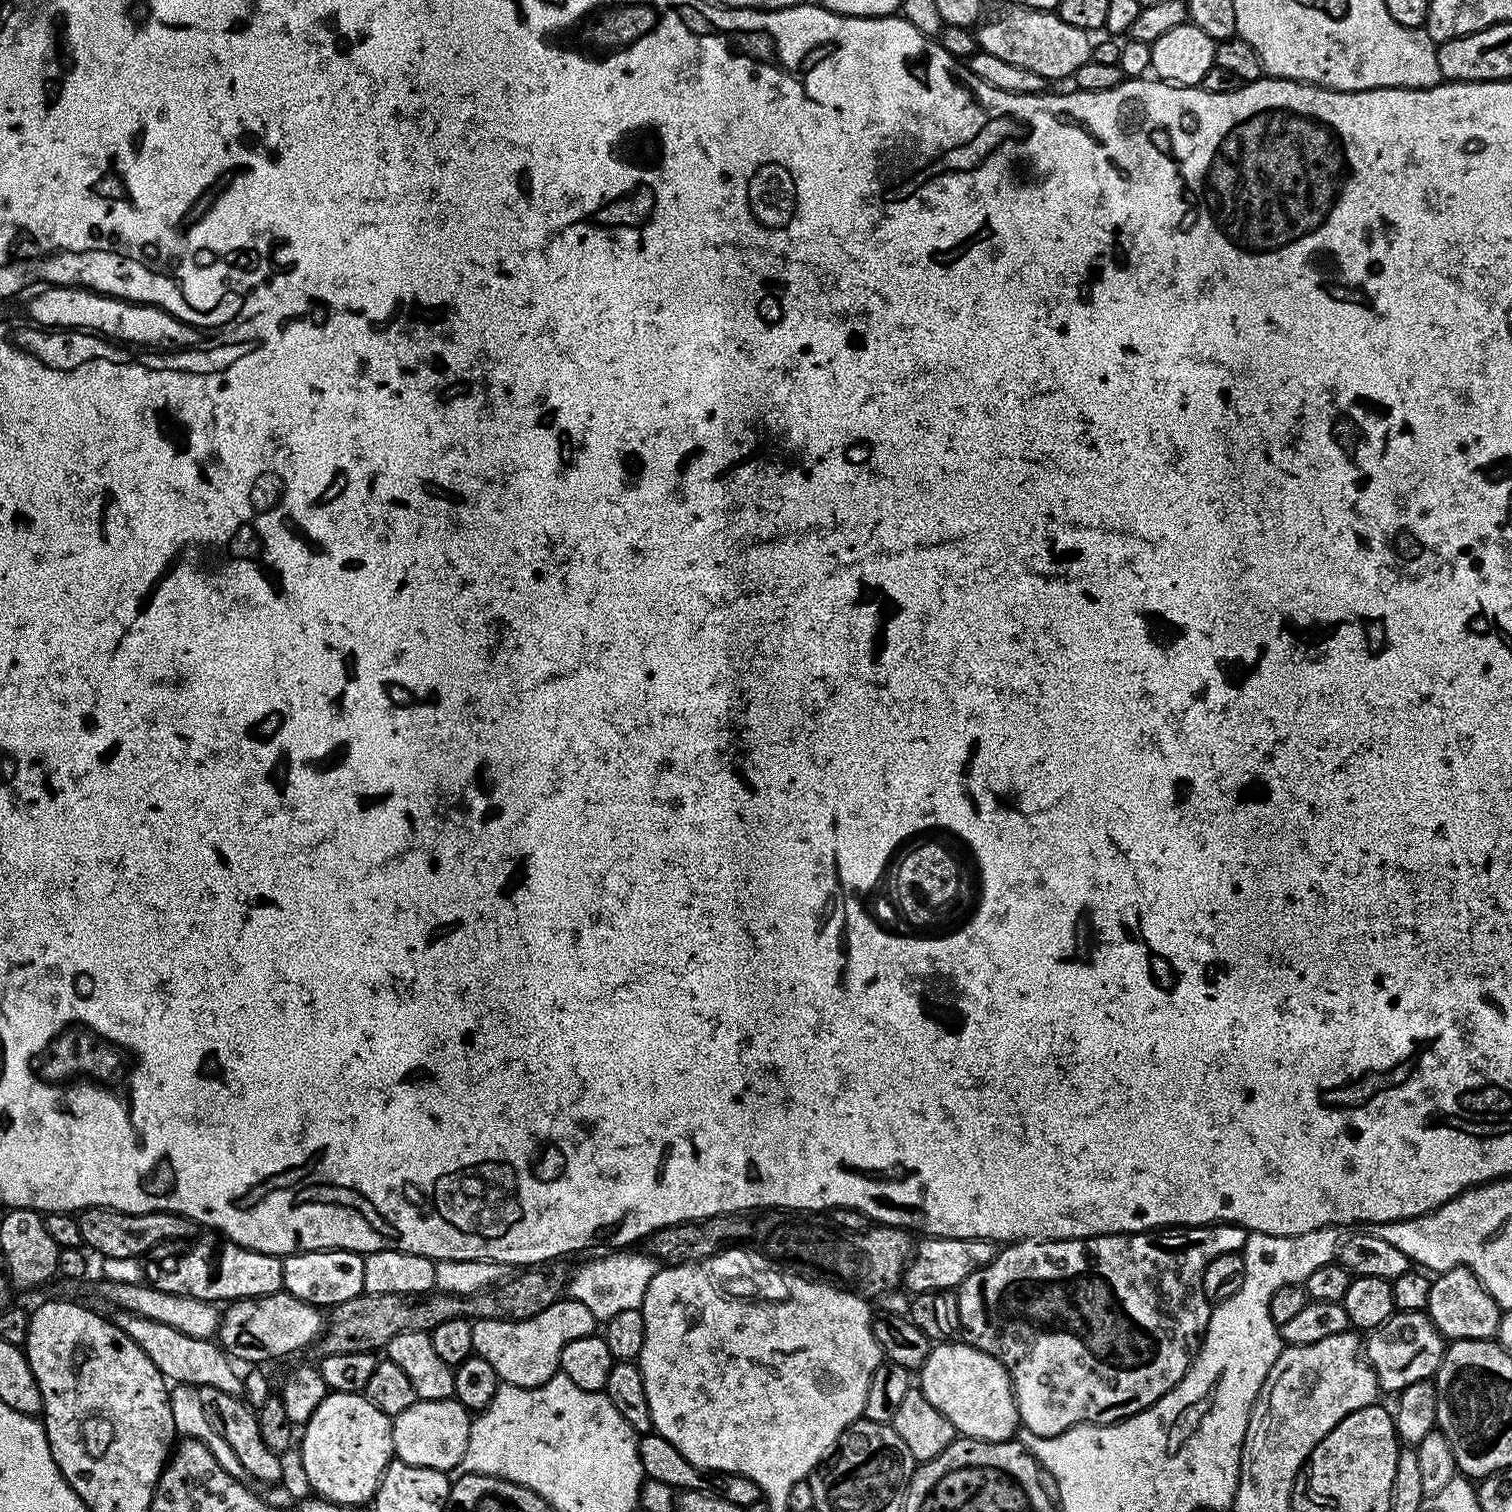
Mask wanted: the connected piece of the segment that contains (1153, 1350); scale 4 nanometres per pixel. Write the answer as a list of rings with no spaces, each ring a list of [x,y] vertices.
[[[1214,1224],[1199,1228],[1180,1226],[1175,1230],[1126,1232],[1122,1236],[1091,1236],[1085,1240],[1018,1240],[1009,1243],[997,1251],[995,1258],[985,1268],[970,1274],[970,1278],[960,1283],[956,1301],[963,1343],[990,1354],[1008,1371],[1021,1425],[1025,1429],[1028,1427],[1031,1435],[1037,1438],[1060,1436],[1079,1424],[1114,1424],[1158,1402],[1162,1394],[1170,1391],[1188,1373],[1213,1310],[1213,1305],[1202,1290],[1202,1274],[1206,1274],[1206,1266],[1210,1266],[1218,1254],[1240,1252],[1248,1240],[1248,1234],[1248,1229],[1237,1224]]]

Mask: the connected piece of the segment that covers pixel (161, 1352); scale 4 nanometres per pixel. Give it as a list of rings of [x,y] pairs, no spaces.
[[[116,1308],[113,1313],[110,1316],[112,1323],[117,1324],[144,1351],[146,1358],[150,1358],[150,1362],[158,1366],[165,1380],[173,1385],[187,1384],[197,1390],[226,1390],[226,1394],[235,1396],[243,1393],[244,1381],[241,1373],[236,1373],[237,1365],[233,1357],[229,1356],[215,1339],[190,1338],[190,1334],[182,1334],[182,1330],[166,1326],[166,1322],[154,1322],[154,1318],[134,1316],[121,1308]]]

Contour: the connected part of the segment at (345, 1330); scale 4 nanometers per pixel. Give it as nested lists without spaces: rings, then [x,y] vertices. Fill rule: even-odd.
[[[552,1262],[547,1266],[529,1267],[527,1270],[521,1271],[524,1272],[521,1276],[509,1275],[499,1284],[492,1285],[490,1290],[481,1290],[469,1296],[455,1296],[435,1290],[422,1294],[370,1294],[364,1292],[346,1302],[335,1305],[327,1313],[324,1331],[318,1341],[319,1355],[354,1354],[355,1352],[379,1353],[381,1350],[387,1349],[390,1338],[395,1338],[397,1334],[406,1334],[407,1332],[431,1334],[438,1326],[442,1326],[442,1322],[451,1322],[454,1318],[463,1318],[463,1320],[473,1322],[477,1320],[529,1320],[542,1314],[542,1310],[546,1310],[565,1295],[570,1272],[569,1269],[564,1269],[560,1264],[563,1263]]]

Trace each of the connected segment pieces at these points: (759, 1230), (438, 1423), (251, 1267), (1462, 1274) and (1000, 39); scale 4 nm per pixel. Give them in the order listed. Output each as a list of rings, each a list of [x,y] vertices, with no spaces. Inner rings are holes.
[[[746,1208],[743,1212],[723,1212],[710,1218],[687,1220],[681,1224],[659,1228],[647,1237],[646,1245],[648,1244],[647,1251],[655,1256],[657,1261],[668,1266],[709,1260],[720,1252],[727,1252],[729,1248],[751,1250],[757,1257],[779,1262],[792,1270],[812,1268],[811,1275],[821,1282],[839,1282],[849,1292],[873,1298],[872,1296],[880,1296],[891,1288],[901,1287],[904,1270],[914,1255],[914,1240],[911,1238],[913,1239],[905,1229],[891,1226],[869,1226],[863,1232],[839,1228],[827,1215],[806,1212],[798,1208]]]
[[[417,1400],[410,1410],[402,1410],[392,1421],[392,1451],[395,1459],[426,1466],[439,1472],[448,1472],[459,1465],[468,1441],[469,1409],[463,1408],[460,1401]]]
[[[224,1242],[224,1245],[220,1248],[220,1253],[217,1254],[216,1260],[211,1260],[208,1257],[208,1252],[203,1248],[202,1245],[193,1243],[191,1246],[193,1248],[188,1248],[185,1252],[176,1252],[173,1256],[163,1256],[160,1253],[160,1250],[153,1250],[147,1253],[146,1263],[144,1264],[144,1275],[146,1277],[147,1283],[151,1284],[153,1288],[157,1288],[158,1290],[162,1290],[163,1292],[169,1292],[170,1294],[182,1294],[183,1296],[193,1296],[194,1298],[202,1298],[203,1300],[210,1300],[213,1302],[221,1302],[220,1300],[224,1300],[223,1302],[231,1302],[234,1300],[245,1300],[246,1298],[250,1298],[251,1296],[269,1296],[270,1294],[274,1294],[275,1292],[281,1291],[284,1286],[284,1262],[283,1259],[279,1256],[271,1256],[270,1254],[262,1254],[258,1250],[250,1250],[249,1248],[241,1248],[238,1244],[233,1244],[231,1242]]]
[[[1461,1267],[1451,1268],[1450,1270],[1441,1272],[1432,1280],[1432,1285],[1430,1286],[1430,1302],[1428,1303],[1426,1311],[1428,1317],[1432,1320],[1432,1325],[1440,1331],[1441,1336],[1447,1338],[1449,1341],[1493,1339],[1500,1325],[1502,1315],[1500,1305],[1484,1289],[1480,1279],[1470,1269]]]
[[[1017,6],[997,20],[981,23],[976,32],[979,51],[995,54],[1014,66],[1023,66],[1025,70],[1034,70],[1050,82],[1067,81],[1087,60],[1092,58],[1094,40],[1089,33],[1062,22],[1055,11]]]

